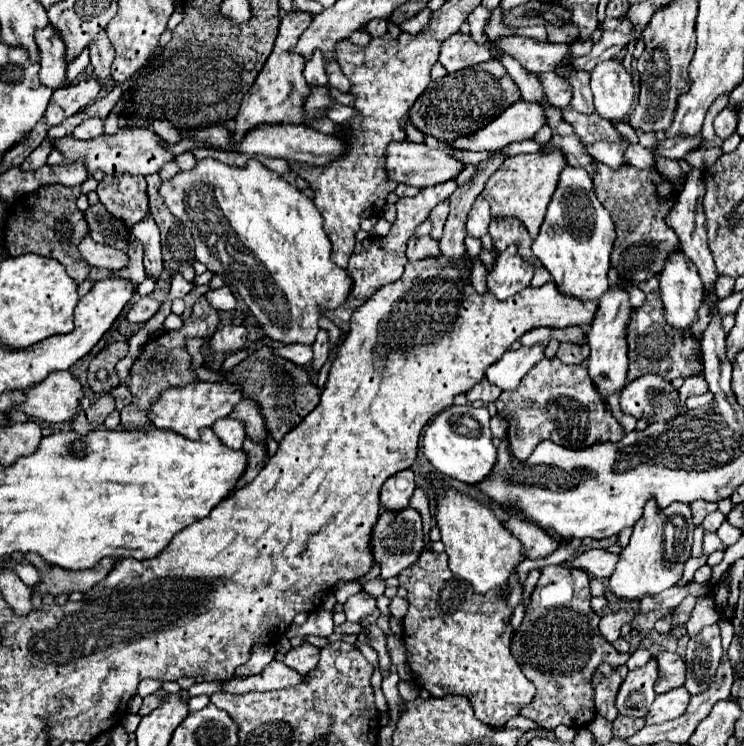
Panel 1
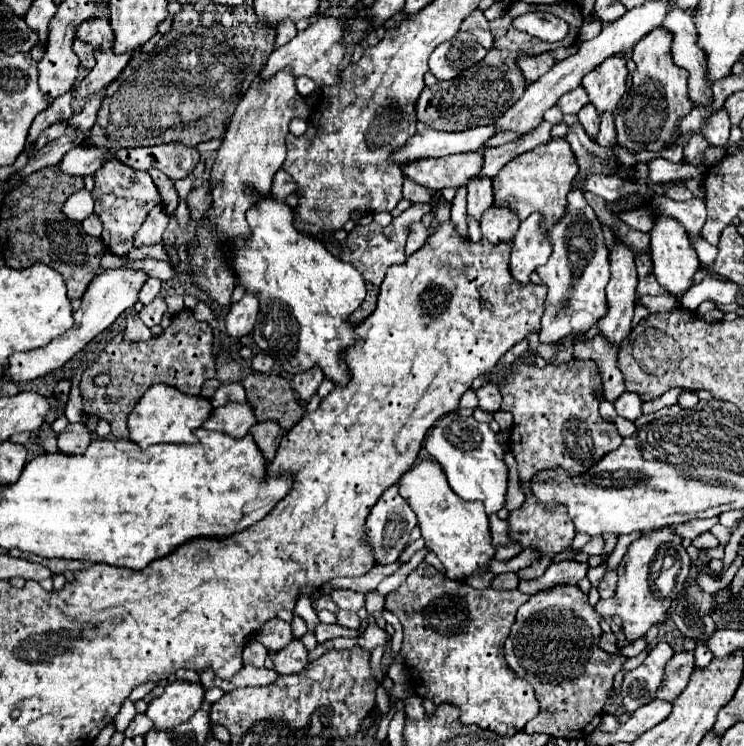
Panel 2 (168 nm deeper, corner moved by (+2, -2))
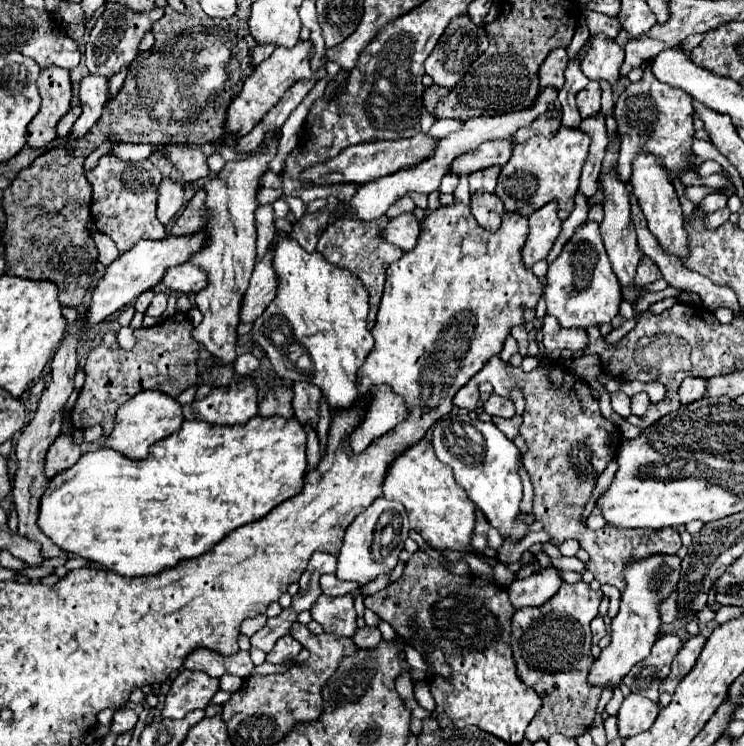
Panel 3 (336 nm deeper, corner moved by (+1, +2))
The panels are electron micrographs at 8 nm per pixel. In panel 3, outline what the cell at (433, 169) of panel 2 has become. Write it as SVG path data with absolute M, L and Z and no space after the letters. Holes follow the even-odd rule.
M499 138L499 140L487 140L481 146L477 146L475 150L459 156L453 166L451 172L455 174L471 174L475 170L483 170L487 166L503 166L513 152L513 140L511 138Z

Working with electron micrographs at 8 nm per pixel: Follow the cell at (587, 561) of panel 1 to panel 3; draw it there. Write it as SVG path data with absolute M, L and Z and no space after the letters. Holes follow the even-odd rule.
M549 566L547 570L541 570L539 574L533 574L523 580L515 580L507 588L507 592L509 592L509 600L513 608L519 610L525 606L543 606L559 590L561 584L563 580L559 578L557 570Z

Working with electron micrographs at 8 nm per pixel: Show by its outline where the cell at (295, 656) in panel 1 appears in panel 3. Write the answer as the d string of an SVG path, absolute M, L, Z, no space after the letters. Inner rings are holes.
M287 634L287 636L277 640L275 648L265 656L265 662L269 662L269 664L283 664L283 662L291 660L293 656L297 656L301 652L301 648L303 646L293 636Z

